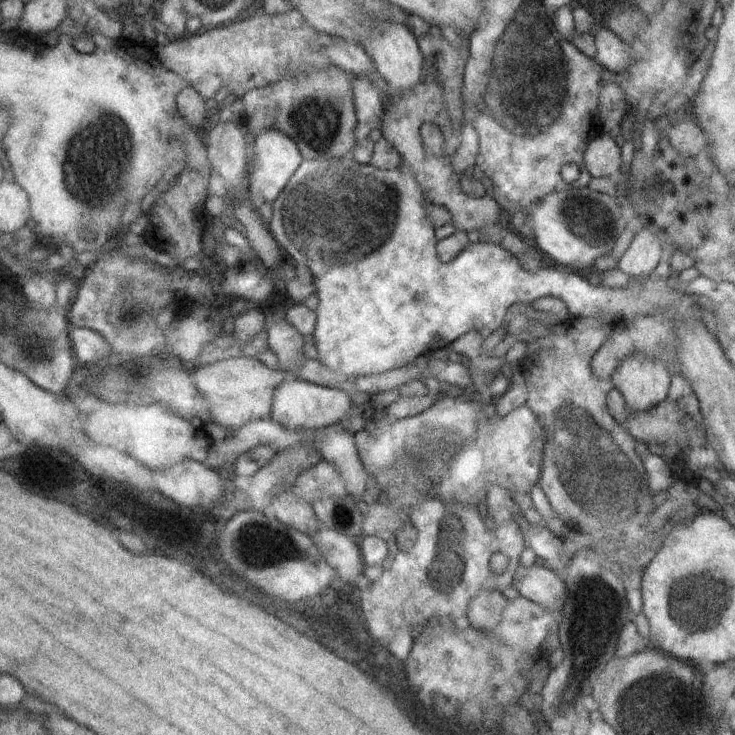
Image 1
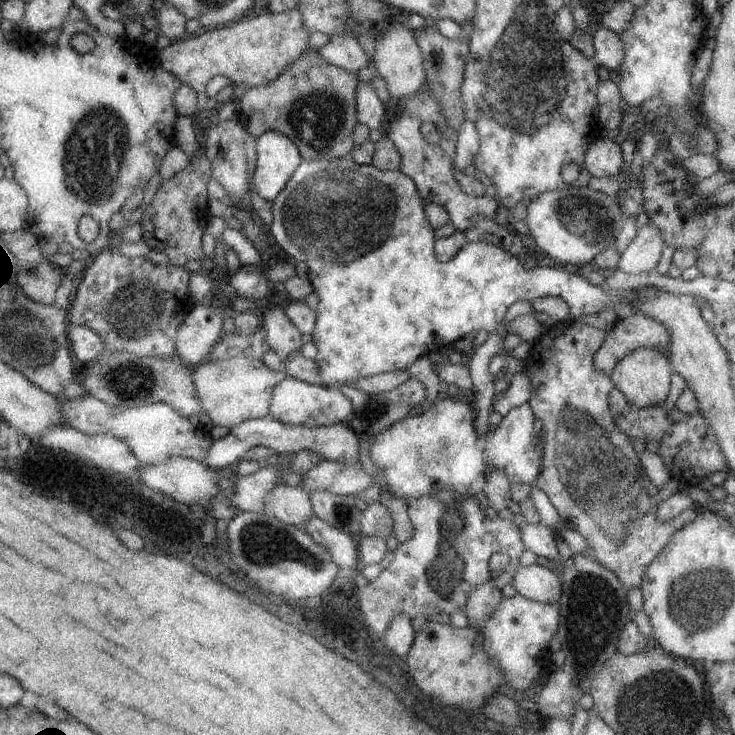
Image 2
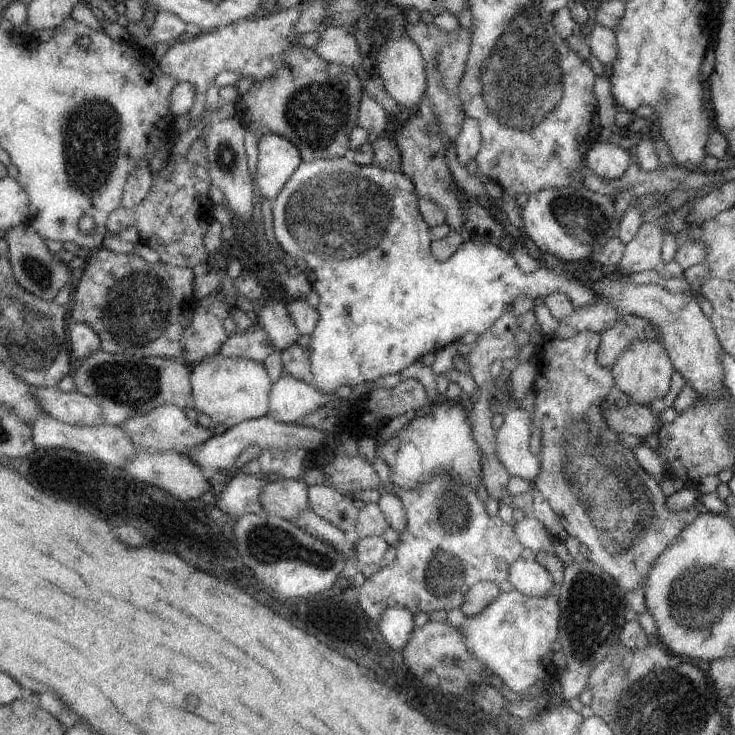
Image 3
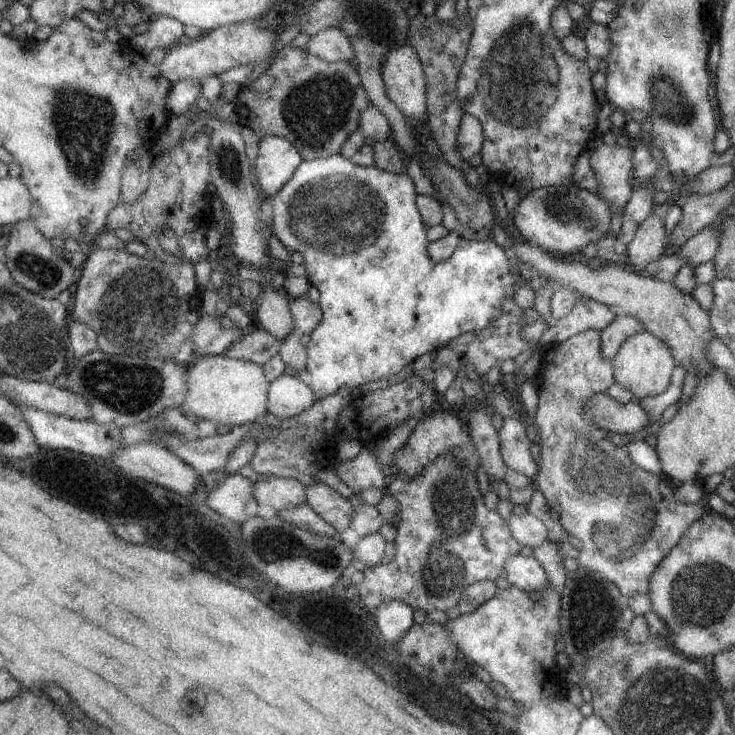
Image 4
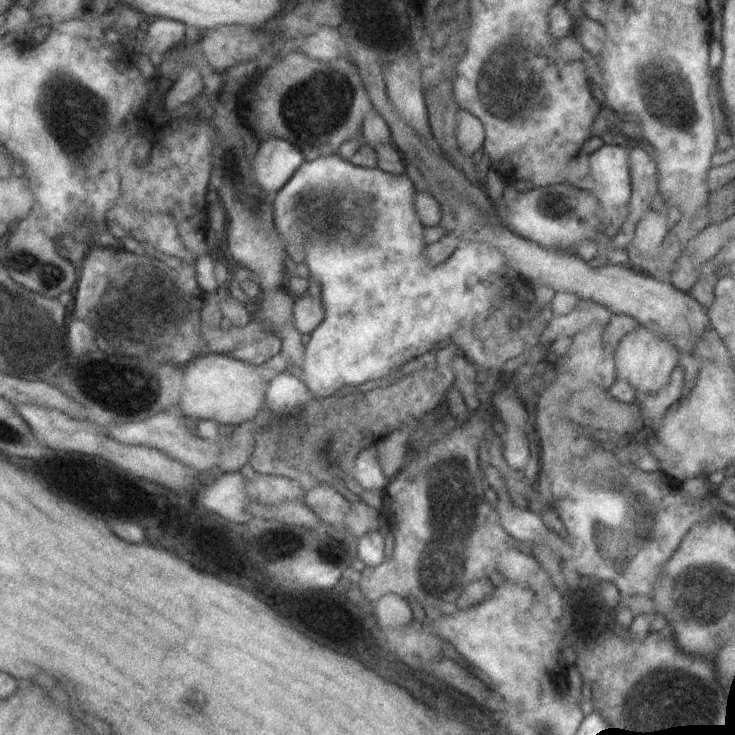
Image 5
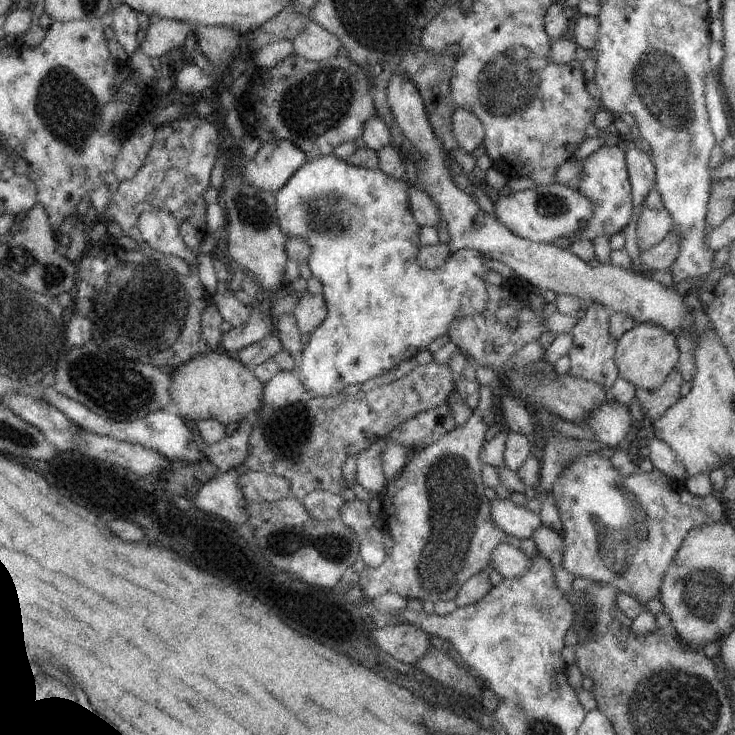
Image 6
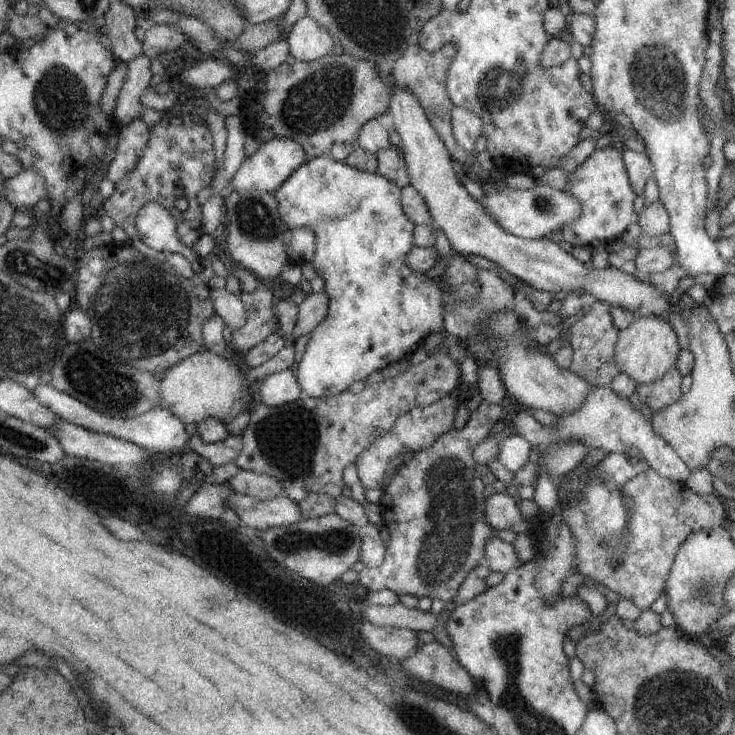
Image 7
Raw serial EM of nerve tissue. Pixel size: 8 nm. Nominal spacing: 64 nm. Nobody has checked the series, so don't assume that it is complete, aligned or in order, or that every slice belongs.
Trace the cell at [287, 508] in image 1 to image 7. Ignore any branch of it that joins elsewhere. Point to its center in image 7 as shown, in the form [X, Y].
[258, 485]

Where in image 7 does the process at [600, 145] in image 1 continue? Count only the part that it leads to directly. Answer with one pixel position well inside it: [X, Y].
[600, 184]

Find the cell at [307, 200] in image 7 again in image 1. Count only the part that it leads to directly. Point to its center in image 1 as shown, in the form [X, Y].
[367, 233]

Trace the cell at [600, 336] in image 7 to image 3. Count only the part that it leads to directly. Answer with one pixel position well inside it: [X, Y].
[603, 498]

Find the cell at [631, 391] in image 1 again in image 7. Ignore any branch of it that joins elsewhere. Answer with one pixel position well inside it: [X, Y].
[648, 348]

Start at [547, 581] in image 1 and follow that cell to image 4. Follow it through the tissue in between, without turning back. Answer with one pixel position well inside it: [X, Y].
[524, 573]

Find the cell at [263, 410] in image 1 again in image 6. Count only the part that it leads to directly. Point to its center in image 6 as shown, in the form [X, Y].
[215, 385]

